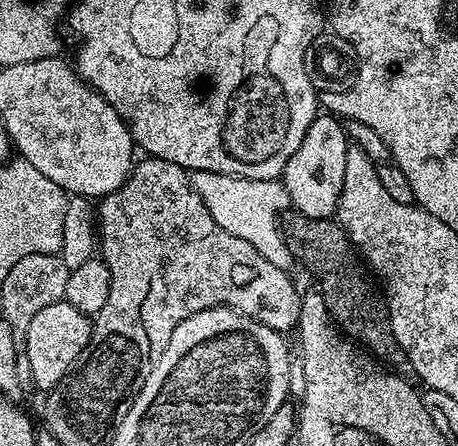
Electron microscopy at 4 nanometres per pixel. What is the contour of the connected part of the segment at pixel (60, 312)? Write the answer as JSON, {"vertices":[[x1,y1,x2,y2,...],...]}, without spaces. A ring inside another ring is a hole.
{"vertices":[[65,301,44,305,44,309,32,317,24,344,24,363,42,393,50,392,81,359,90,344,91,326,91,316,80,313,80,309]]}

